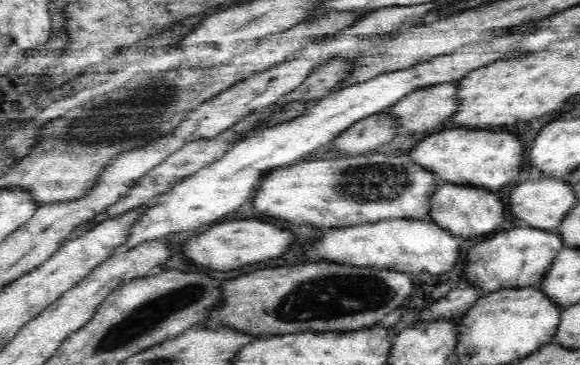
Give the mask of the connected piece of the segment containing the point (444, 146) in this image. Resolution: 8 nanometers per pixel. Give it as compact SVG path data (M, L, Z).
M448 129L436 133L411 149L408 157L438 177L448 179L458 185L478 185L488 189L504 187L506 183L518 179L524 165L524 145L514 139L512 133L492 133L492 131L464 131Z

